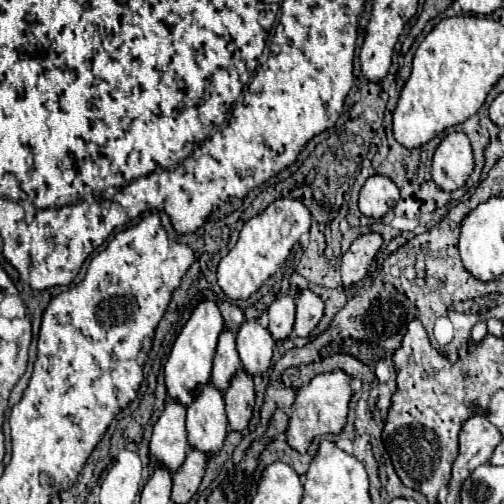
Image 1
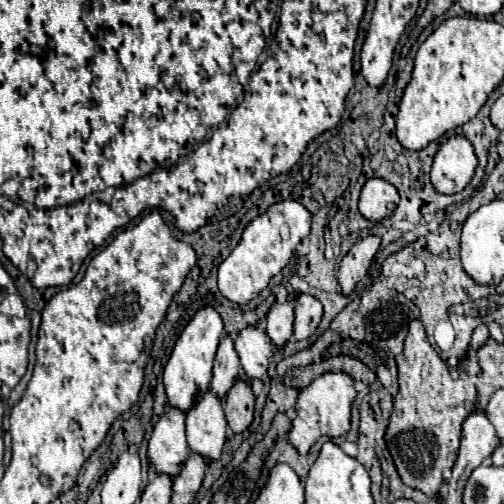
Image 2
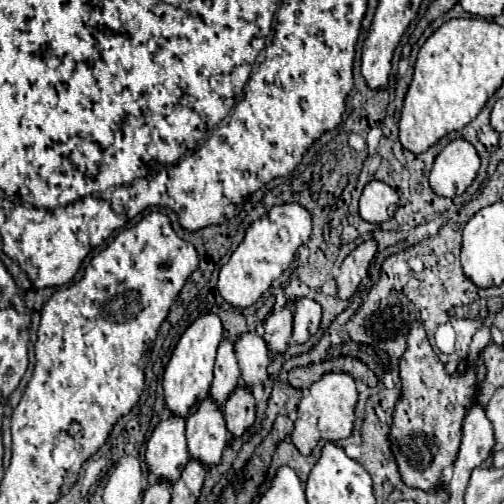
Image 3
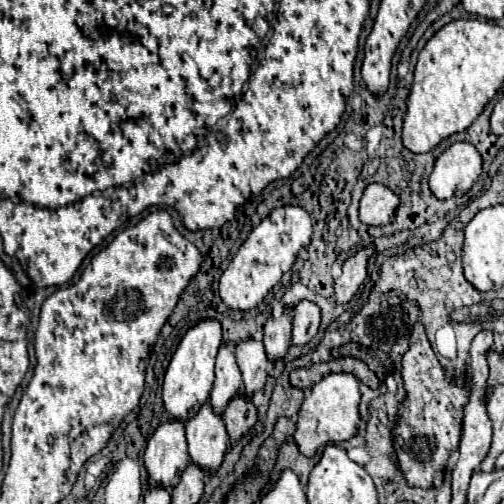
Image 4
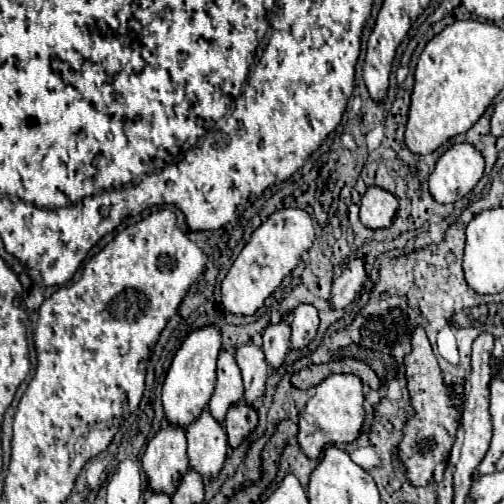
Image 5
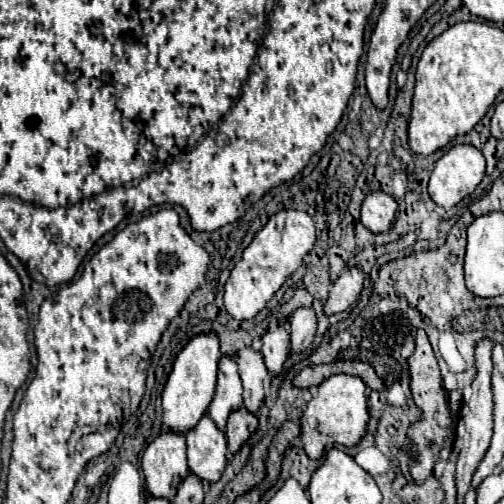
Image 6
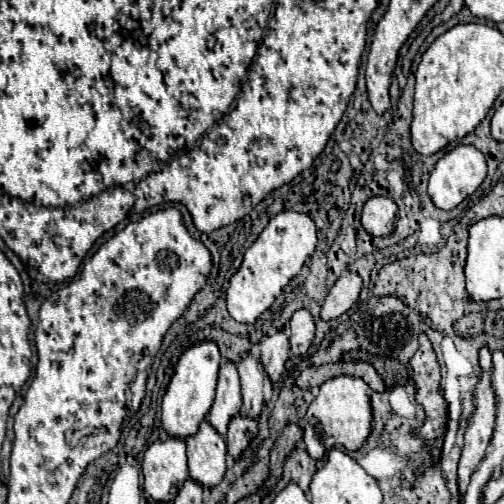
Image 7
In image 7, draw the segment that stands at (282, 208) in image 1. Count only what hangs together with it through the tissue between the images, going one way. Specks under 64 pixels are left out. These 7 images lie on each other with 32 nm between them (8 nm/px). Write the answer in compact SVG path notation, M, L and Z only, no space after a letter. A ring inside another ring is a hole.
M284 210L270 218L268 226L260 232L256 242L246 250L240 268L232 274L226 290L226 306L234 320L252 324L270 308L282 288L300 272L304 260L314 252L316 226L308 214Z

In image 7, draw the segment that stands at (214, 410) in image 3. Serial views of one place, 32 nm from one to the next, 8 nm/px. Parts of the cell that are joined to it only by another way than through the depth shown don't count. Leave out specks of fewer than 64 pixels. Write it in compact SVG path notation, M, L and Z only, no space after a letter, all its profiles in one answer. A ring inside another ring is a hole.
M202 420L198 432L188 436L190 478L202 486L216 486L226 472L226 440L218 430Z

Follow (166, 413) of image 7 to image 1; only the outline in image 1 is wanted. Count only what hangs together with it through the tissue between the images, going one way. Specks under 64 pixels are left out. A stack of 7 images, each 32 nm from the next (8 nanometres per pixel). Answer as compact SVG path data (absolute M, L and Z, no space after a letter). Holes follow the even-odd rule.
M202 300L190 314L188 322L184 324L182 332L178 334L172 352L166 360L164 366L164 376L166 376L166 386L168 386L168 396L182 402L188 406L192 402L192 396L210 380L210 370L212 370L212 356L216 350L216 342L220 332L224 330L224 320L222 314L216 306L214 300Z

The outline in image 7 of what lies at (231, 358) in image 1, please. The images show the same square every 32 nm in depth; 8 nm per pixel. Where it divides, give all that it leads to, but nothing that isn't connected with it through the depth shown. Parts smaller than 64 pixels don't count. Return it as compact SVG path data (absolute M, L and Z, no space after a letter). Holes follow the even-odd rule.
M224 360L218 374L218 388L216 398L208 414L208 422L224 436L228 420L238 414L242 408L242 394L240 394L240 376L236 364Z

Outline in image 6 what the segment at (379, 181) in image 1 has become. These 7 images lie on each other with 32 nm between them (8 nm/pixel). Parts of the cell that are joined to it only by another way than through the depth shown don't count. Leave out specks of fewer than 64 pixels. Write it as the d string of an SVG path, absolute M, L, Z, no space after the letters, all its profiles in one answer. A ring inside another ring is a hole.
M372 190L362 202L360 222L372 232L386 232L394 224L396 210L398 210L398 204L390 194L382 190Z

